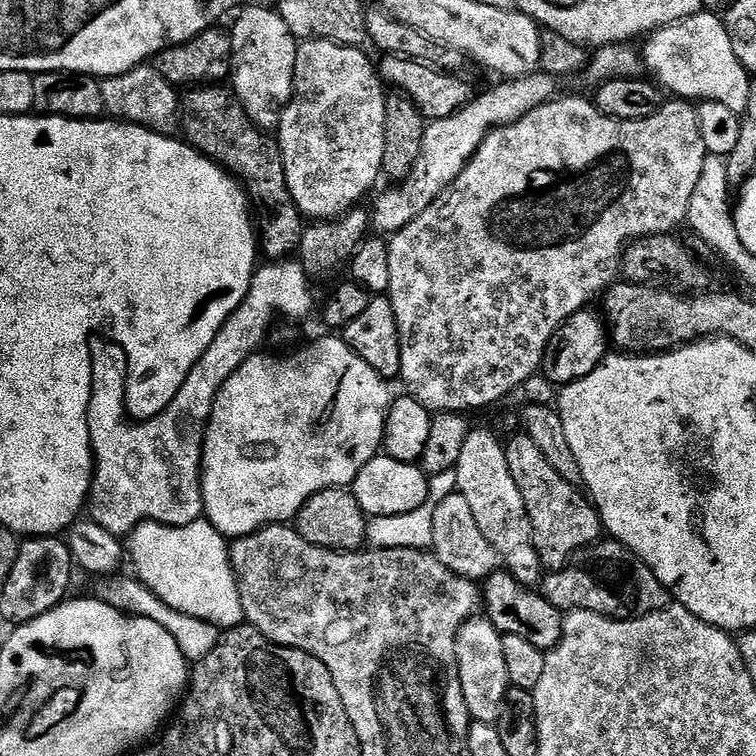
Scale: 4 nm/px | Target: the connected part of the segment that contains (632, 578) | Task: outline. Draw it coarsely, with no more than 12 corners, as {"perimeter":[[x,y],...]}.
{"perimeter":[[611,538],[549,571],[559,612],[642,618],[673,603],[654,570]]}

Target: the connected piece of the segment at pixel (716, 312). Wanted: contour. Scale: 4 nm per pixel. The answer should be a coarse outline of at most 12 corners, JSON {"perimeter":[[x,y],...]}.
{"perimeter":[[617,282],[611,343],[659,354],[736,332],[736,294]]}

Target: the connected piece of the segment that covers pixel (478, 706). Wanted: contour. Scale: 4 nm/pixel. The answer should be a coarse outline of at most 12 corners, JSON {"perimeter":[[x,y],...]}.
{"perimeter":[[460,627],[458,678],[469,716],[495,724],[510,687],[502,634]]}

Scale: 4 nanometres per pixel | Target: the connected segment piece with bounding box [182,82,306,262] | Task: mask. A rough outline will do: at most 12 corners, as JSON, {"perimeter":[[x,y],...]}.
{"perimeter":[[231,87],[183,93],[182,136],[240,181],[259,251],[295,257],[306,220],[280,141]]}

